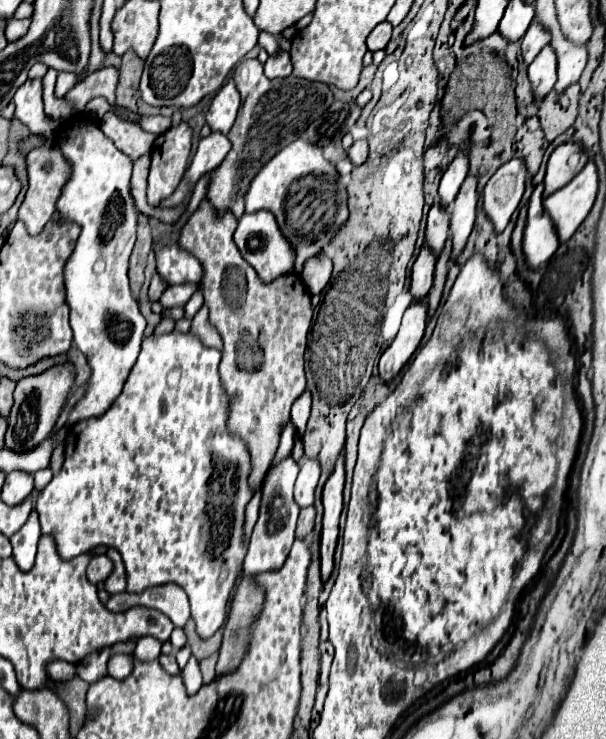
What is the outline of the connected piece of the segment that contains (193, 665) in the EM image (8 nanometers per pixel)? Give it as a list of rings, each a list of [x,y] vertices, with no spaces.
[[[190,658],[188,666],[184,668],[182,680],[184,680],[184,686],[186,686],[188,696],[192,696],[192,694],[196,694],[200,690],[200,686],[202,686],[202,674],[200,674],[200,668],[198,668],[196,658]]]

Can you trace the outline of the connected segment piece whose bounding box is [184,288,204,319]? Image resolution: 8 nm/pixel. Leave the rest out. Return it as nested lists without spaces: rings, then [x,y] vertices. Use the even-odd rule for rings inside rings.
[[[198,288],[198,290],[192,295],[190,300],[187,302],[186,306],[184,306],[184,316],[186,318],[192,319],[194,315],[198,312],[198,310],[203,306],[203,304],[203,292],[201,288]]]

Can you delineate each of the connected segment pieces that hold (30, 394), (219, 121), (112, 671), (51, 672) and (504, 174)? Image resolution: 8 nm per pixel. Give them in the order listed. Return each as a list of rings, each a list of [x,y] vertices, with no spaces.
[[[70,364],[50,368],[42,376],[30,376],[30,378],[20,380],[16,384],[14,406],[12,406],[12,414],[10,414],[8,432],[4,438],[6,448],[10,448],[14,452],[26,452],[26,450],[36,448],[40,442],[44,442],[60,416],[60,410],[72,388],[72,382],[74,382],[74,368]]]
[[[228,80],[220,88],[220,92],[214,96],[208,116],[206,116],[206,122],[212,128],[212,132],[226,134],[236,120],[238,108],[240,108],[240,94],[236,90],[236,84],[232,80]]]
[[[116,654],[108,662],[108,674],[116,680],[126,678],[133,670],[134,656],[132,654]]]
[[[54,660],[47,666],[49,679],[56,682],[67,682],[76,676],[76,664]]]
[[[512,158],[496,170],[484,188],[484,210],[494,222],[496,232],[502,232],[514,210],[518,208],[526,188],[526,164],[520,158]]]

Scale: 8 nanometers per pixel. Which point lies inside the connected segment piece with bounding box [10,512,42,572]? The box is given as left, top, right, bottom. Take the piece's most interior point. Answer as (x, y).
(24, 542)

